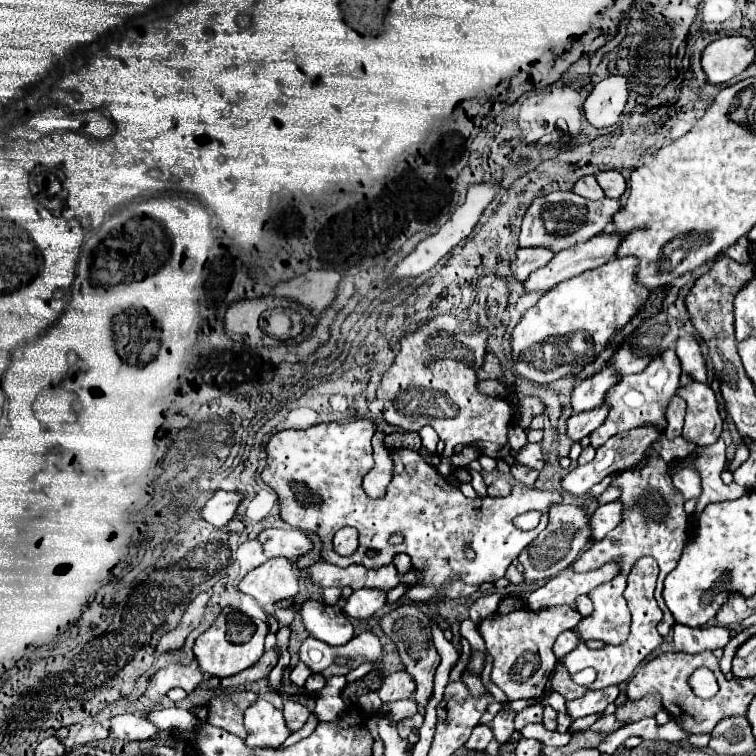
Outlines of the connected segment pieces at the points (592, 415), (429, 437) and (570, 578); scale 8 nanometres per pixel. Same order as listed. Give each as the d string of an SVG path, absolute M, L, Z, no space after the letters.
M602 404L596 410L584 412L584 414L574 414L568 418L566 422L566 434L570 440L582 440L584 436L588 436L592 430L596 430L608 416L608 406Z
M424 426L424 428L420 428L420 432L418 432L418 434L422 436L422 446L424 448L428 448L430 452L436 452L436 447L439 441L436 430L434 430L432 426Z
M610 562L604 568L588 572L588 574L576 574L570 568L562 570L556 578L550 578L544 586L528 594L524 610L540 612L542 608L550 608L558 604L574 604L578 596L588 594L598 584L612 580L616 570L618 570L616 562Z

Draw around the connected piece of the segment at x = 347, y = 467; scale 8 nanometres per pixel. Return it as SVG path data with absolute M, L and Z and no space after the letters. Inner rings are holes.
M368 418L348 420L344 424L340 422L322 422L316 426L310 426L306 430L280 430L268 438L266 452L268 452L268 464L262 470L260 478L278 494L280 498L280 518L300 530L314 532L322 540L322 560L336 566L350 566L350 564L362 564L368 570L376 570L380 566L386 566L392 562L394 554L404 552L412 558L412 568L418 572L418 584L420 586L436 586L440 590L448 588L454 580L460 580L470 586L478 586L482 582L494 582L504 576L506 568L512 564L512 560L546 528L548 524L548 506L562 500L560 492L550 490L542 492L536 488L526 486L514 486L510 496L504 498L466 498L458 486L450 484L448 478L444 478L436 466L428 464L416 450L390 450L390 458L394 464L392 482L388 484L386 496L372 500L366 496L362 488L362 476L372 470L374 458L372 458L372 436L376 432L376 422ZM538 510L542 514L540 524L530 532L520 532L512 520L524 512ZM352 526L360 534L360 546L352 556L340 556L332 550L332 538L334 534L344 528ZM392 534L402 534L404 542L394 546L390 544ZM464 546L472 546L476 552L474 560L468 560L462 550ZM374 548L378 552L376 558L368 558L366 552Z

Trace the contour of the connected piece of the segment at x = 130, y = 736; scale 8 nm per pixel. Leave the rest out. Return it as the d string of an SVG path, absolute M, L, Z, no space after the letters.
M120 714L110 718L110 734L118 740L148 740L158 732L154 724L146 720L146 716Z

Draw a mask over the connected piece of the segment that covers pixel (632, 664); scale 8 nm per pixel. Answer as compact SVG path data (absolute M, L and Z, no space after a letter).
M642 556L638 562L634 562L634 566L632 566L632 570L628 574L628 586L624 590L624 598L628 602L628 608L630 608L632 615L630 636L628 636L628 640L624 644L604 646L602 650L590 650L586 644L578 644L570 654L566 654L562 658L562 662L564 662L564 666L566 666L566 670L570 674L576 674L576 672L580 672L584 668L594 668L596 670L598 678L594 680L594 684L592 684L594 688L590 688L590 690L602 690L602 688L626 682L634 674L638 664L664 642L664 638L656 630L658 622L662 620L662 610L658 608L658 604L654 600L656 578L658 578L658 566L656 566L656 560L652 556Z

